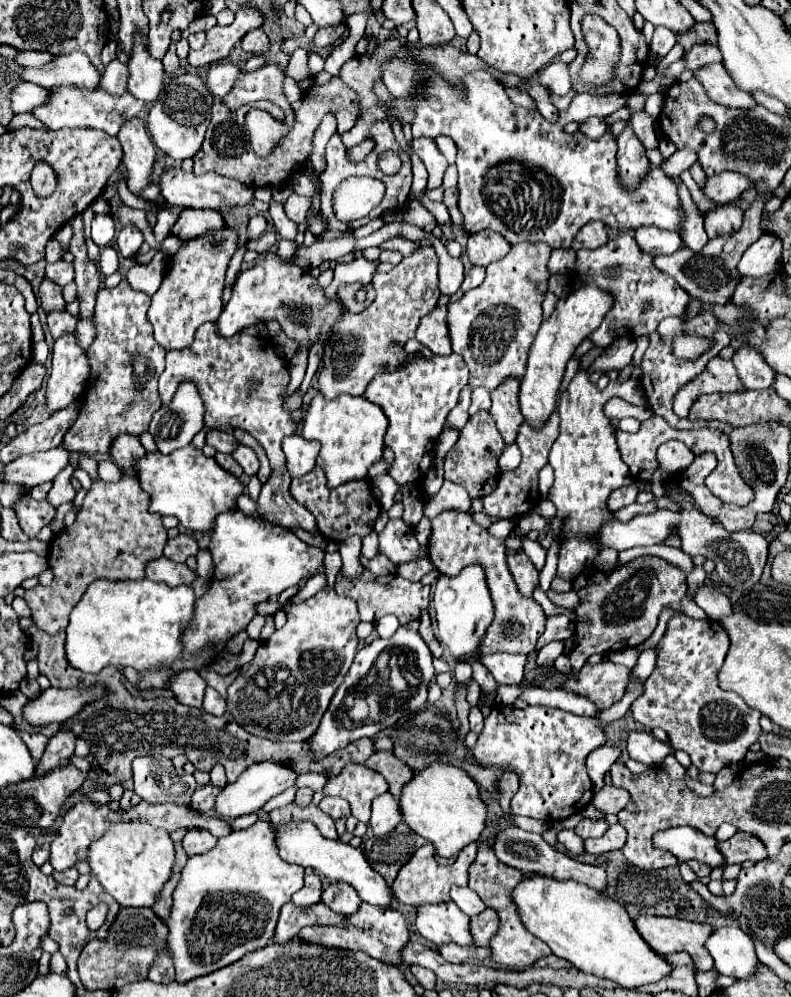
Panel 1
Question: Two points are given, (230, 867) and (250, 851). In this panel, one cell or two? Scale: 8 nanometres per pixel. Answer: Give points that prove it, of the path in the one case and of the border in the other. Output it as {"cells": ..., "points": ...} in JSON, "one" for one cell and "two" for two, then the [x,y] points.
{"cells":"one","points":[[236,857]]}

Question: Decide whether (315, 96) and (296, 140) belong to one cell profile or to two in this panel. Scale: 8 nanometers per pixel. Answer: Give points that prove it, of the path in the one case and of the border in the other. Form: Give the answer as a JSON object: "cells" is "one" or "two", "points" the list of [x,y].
{"cells":"one","points":[[300,134]]}

